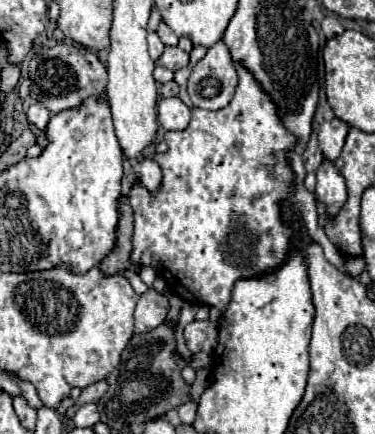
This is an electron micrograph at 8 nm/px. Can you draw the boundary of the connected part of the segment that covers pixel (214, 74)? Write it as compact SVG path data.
M217 42L195 64L187 82L187 92L195 108L221 110L231 102L237 80L235 62L227 46L223 42Z

